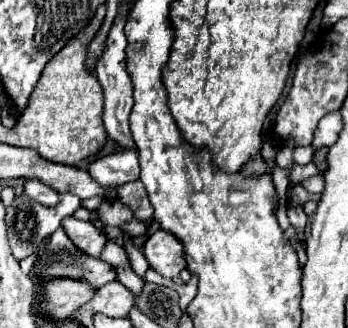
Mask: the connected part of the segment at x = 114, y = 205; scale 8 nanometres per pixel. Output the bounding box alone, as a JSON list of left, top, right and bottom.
[98,200,136,226]

